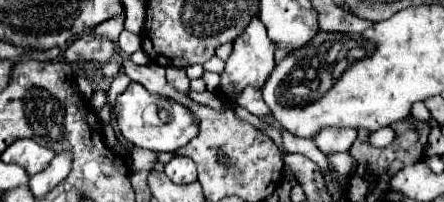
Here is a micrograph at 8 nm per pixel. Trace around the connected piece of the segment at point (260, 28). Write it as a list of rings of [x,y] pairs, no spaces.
[[[256,17],[256,19],[252,19],[250,21],[250,25],[246,27],[246,31],[232,43],[234,45],[234,49],[232,49],[232,53],[230,53],[230,57],[228,57],[228,61],[226,61],[226,69],[224,69],[224,73],[220,75],[220,79],[222,79],[222,85],[220,85],[220,91],[218,91],[218,95],[224,99],[224,101],[236,101],[236,95],[244,89],[244,87],[256,87],[256,89],[260,89],[260,87],[264,87],[264,83],[266,83],[266,79],[270,77],[270,73],[272,73],[272,69],[274,69],[274,51],[276,51],[276,47],[274,47],[274,43],[268,39],[268,35],[266,35],[266,27],[264,27],[264,23]]]

